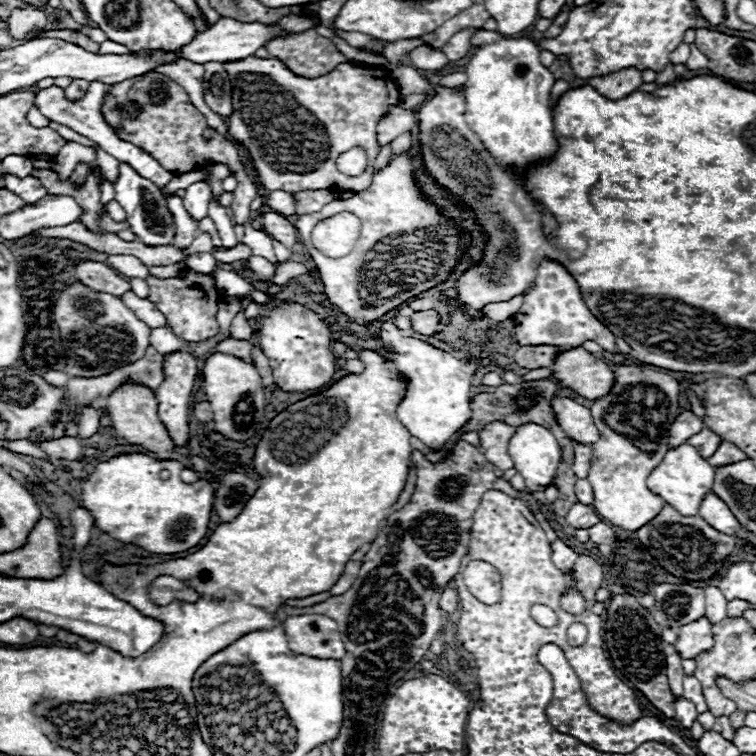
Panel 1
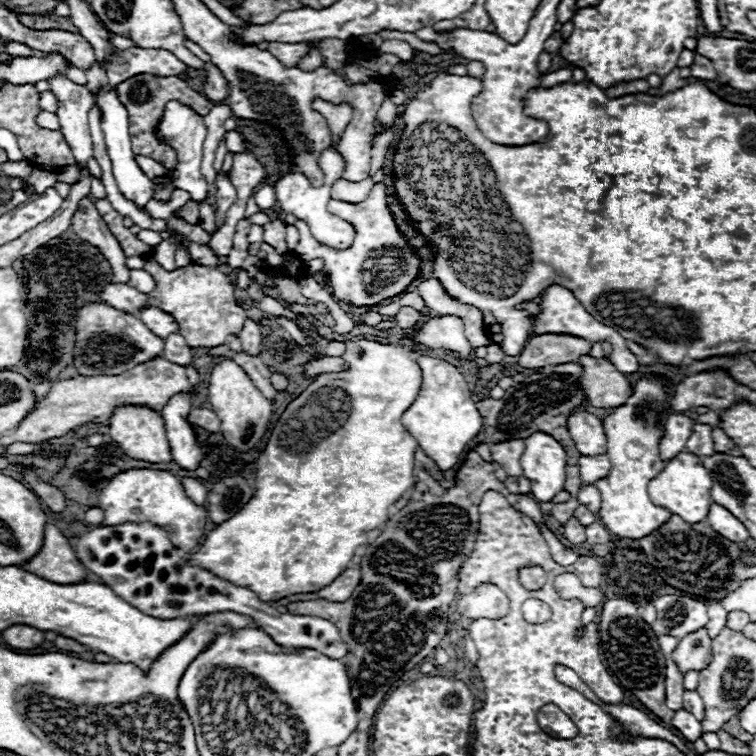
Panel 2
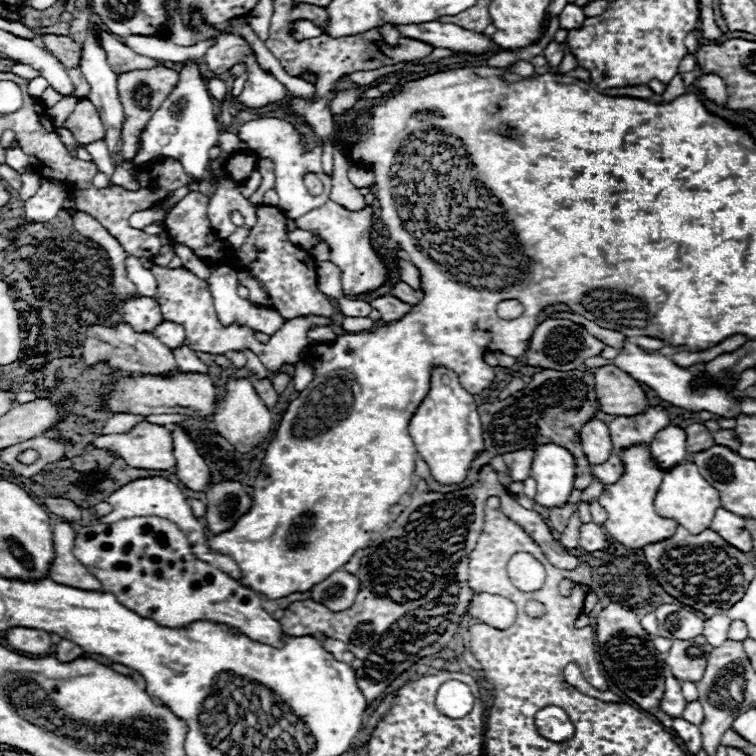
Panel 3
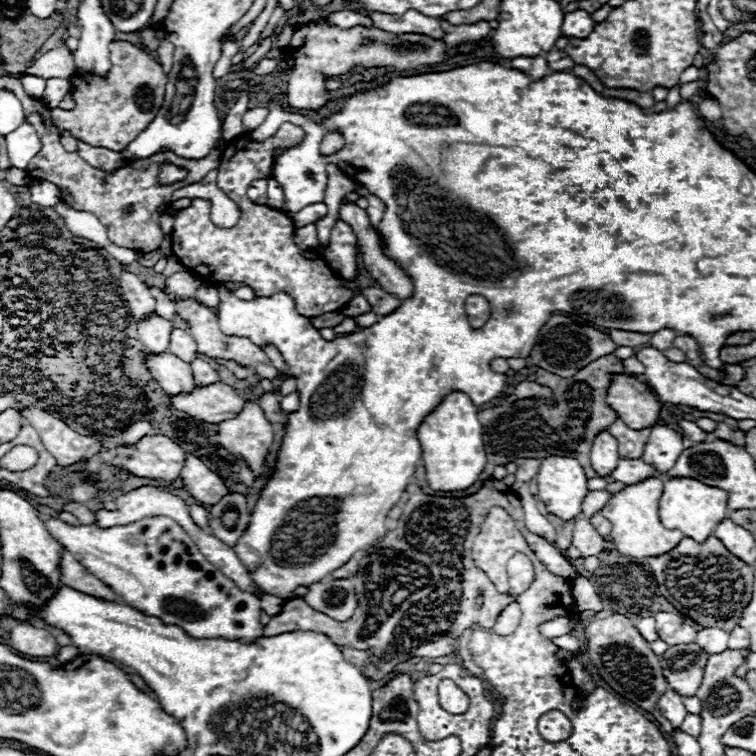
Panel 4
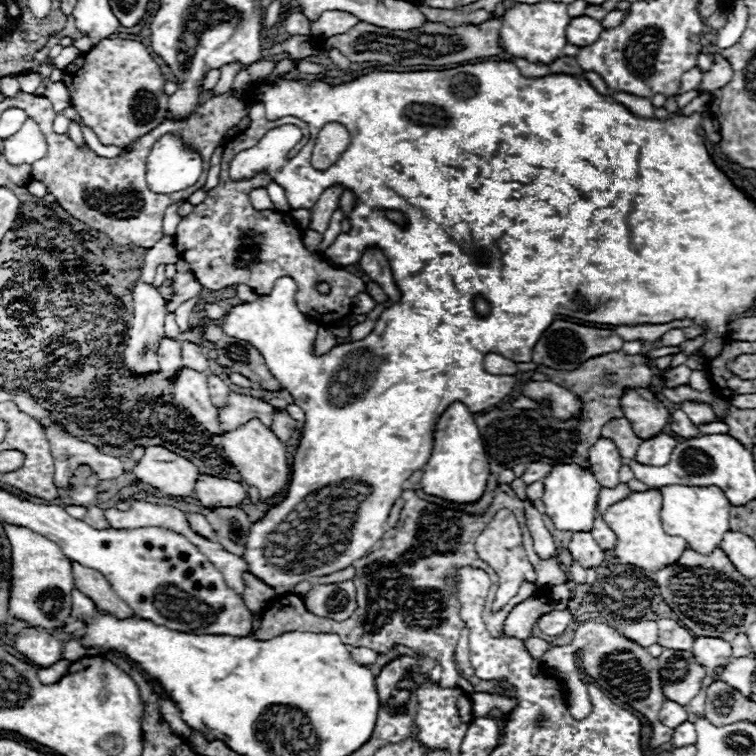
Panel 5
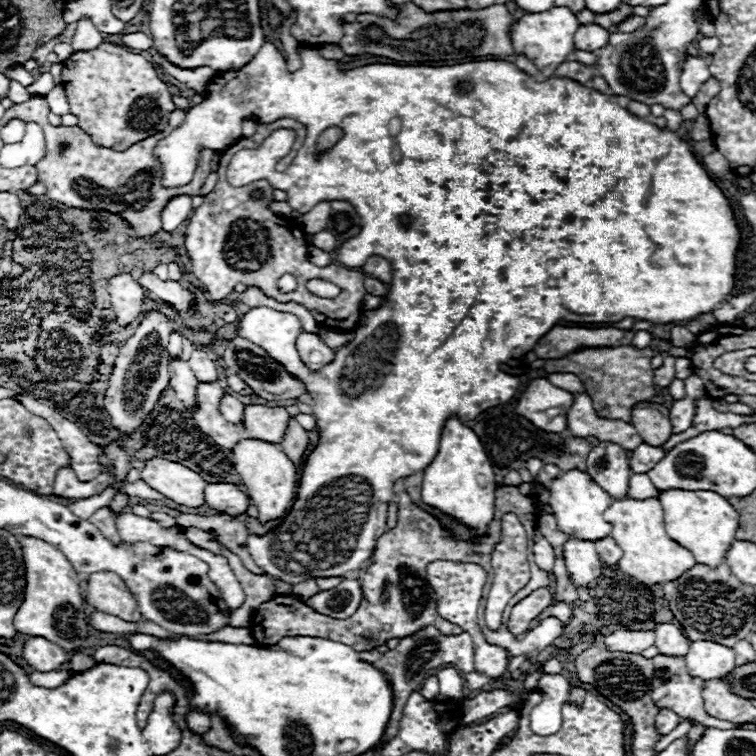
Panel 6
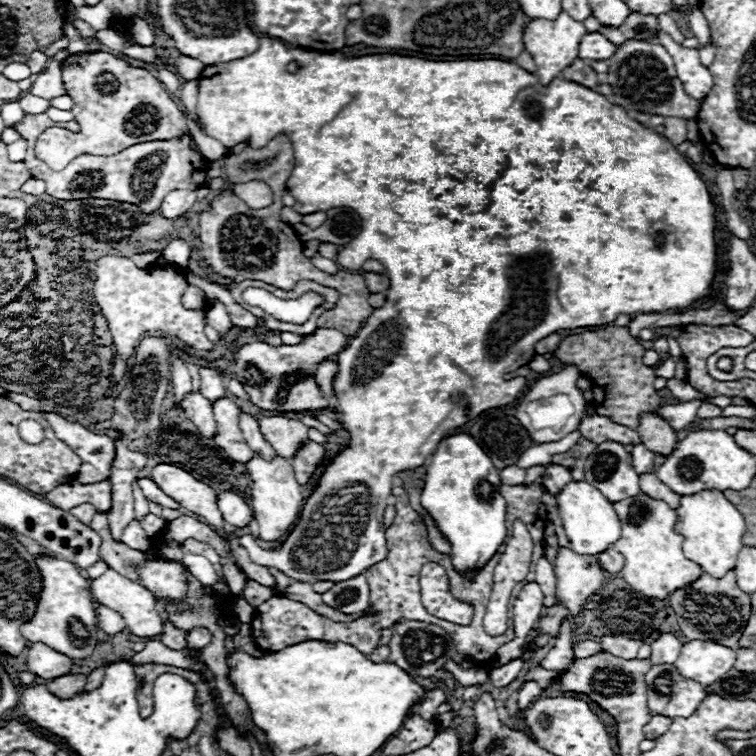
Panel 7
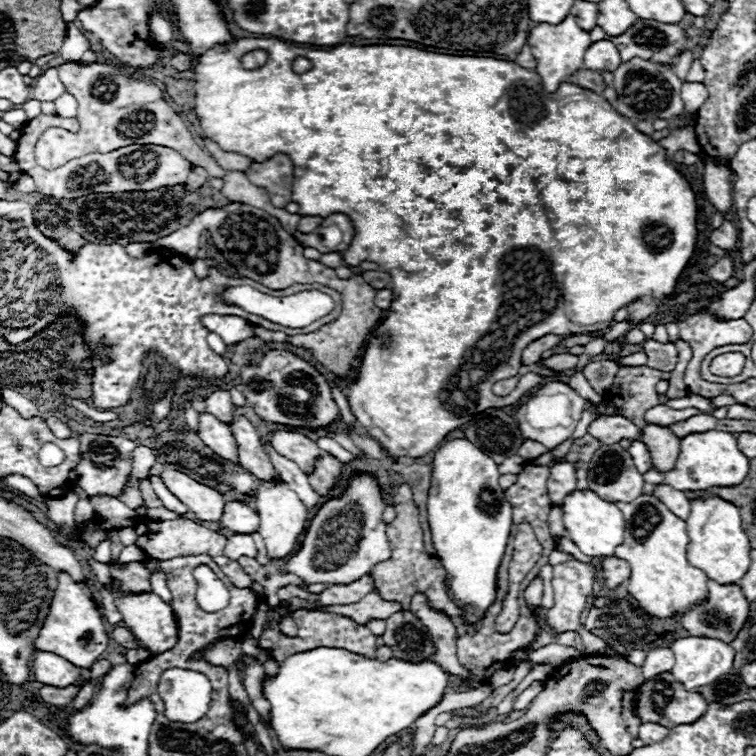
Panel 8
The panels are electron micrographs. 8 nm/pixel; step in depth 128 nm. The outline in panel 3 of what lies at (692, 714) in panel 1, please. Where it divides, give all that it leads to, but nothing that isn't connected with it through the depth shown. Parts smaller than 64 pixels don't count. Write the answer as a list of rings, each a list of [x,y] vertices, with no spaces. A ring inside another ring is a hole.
[[[668,674],[668,680],[666,680],[666,692],[664,692],[662,700],[660,700],[660,708],[670,718],[680,718],[684,708],[686,708],[686,700],[682,696],[680,682],[676,682],[676,678],[670,676],[670,674]],[[674,720],[674,726],[672,726],[672,730],[676,732],[676,736],[684,742],[684,746],[686,746],[686,750],[690,752],[690,754],[698,754],[700,750],[702,750],[702,742],[700,742],[700,730],[696,728],[696,726],[692,726],[692,724],[688,724],[686,720]]]

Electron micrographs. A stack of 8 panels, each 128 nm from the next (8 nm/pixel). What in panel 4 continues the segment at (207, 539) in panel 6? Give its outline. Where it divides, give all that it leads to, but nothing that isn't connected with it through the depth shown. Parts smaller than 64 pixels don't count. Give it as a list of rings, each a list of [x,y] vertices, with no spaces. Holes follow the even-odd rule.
[[[200,504],[190,506],[190,516],[200,528],[204,528],[204,530],[208,528],[208,510],[204,506],[200,506]]]

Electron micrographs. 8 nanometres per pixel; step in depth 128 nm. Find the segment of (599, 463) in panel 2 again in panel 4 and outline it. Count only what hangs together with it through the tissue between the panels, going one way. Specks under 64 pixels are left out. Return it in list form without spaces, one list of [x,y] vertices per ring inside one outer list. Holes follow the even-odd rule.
[[[620,458],[616,470],[612,472],[612,478],[620,480],[620,482],[624,482],[624,484],[638,484],[638,482],[642,482],[642,480],[646,480],[646,478],[650,478],[650,476],[658,476],[658,474],[660,474],[660,472],[658,472],[654,466],[642,462],[640,458],[638,458],[638,460]]]

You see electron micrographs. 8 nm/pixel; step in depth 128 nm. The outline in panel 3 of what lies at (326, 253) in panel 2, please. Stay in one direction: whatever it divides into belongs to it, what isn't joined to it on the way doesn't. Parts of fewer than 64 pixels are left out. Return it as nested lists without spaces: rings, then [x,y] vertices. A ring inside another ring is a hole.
[[[328,200],[324,206],[310,210],[308,214],[294,220],[296,228],[312,230],[316,236],[322,236],[326,240],[326,244],[330,246],[330,262],[340,270],[344,294],[362,294],[368,290],[376,290],[386,282],[390,274],[388,266],[384,264],[384,258],[380,258],[378,252],[374,252],[370,246],[372,218],[374,218],[372,206],[366,206],[360,212],[348,212],[340,204]]]

